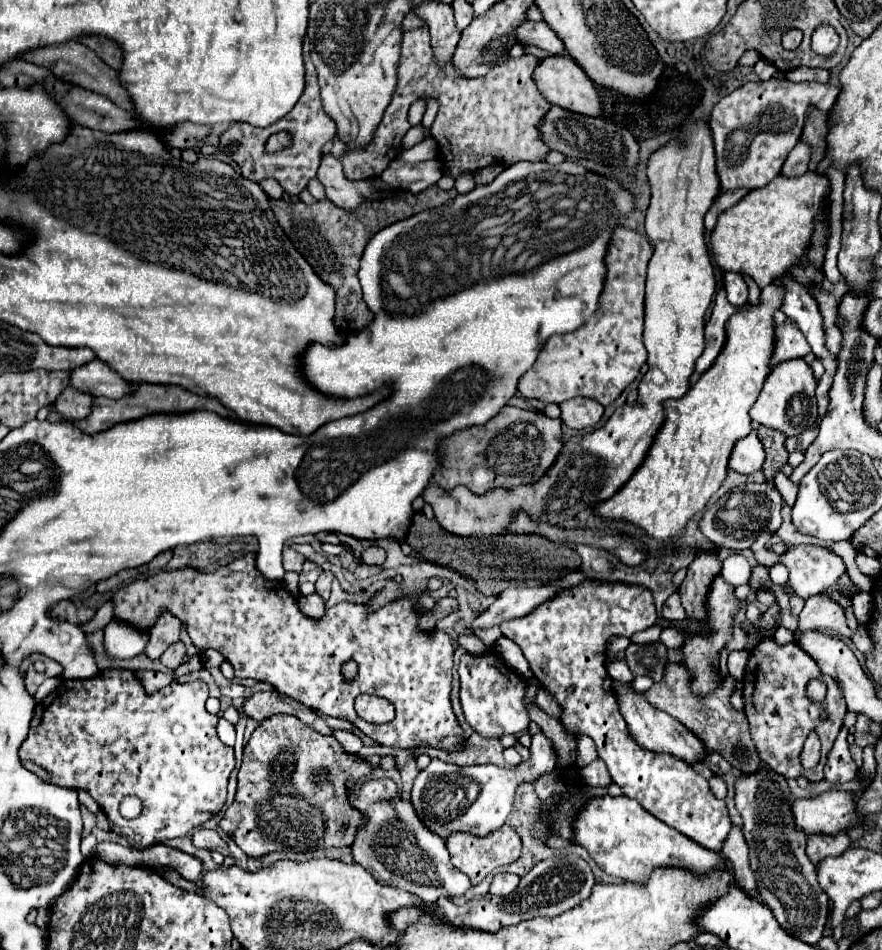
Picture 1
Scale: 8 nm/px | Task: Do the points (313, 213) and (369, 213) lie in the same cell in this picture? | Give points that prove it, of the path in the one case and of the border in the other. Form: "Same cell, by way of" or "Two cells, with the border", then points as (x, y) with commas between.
Same cell, by way of (334, 215)

